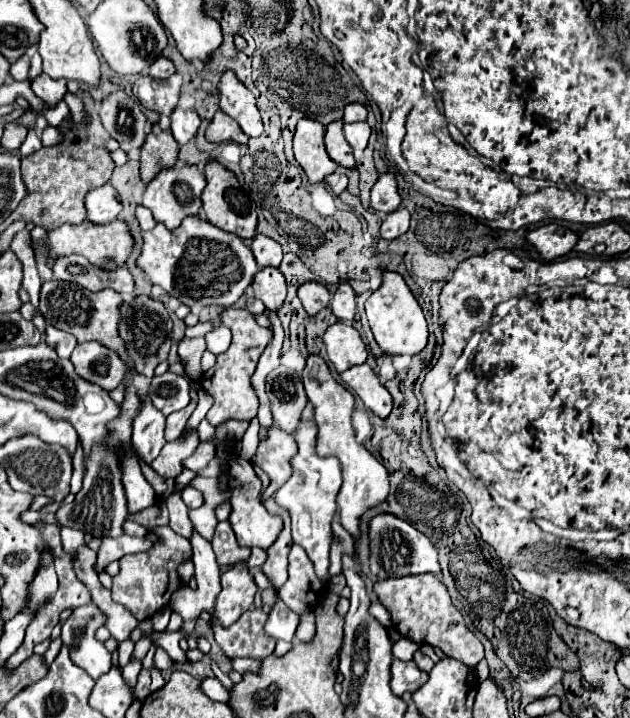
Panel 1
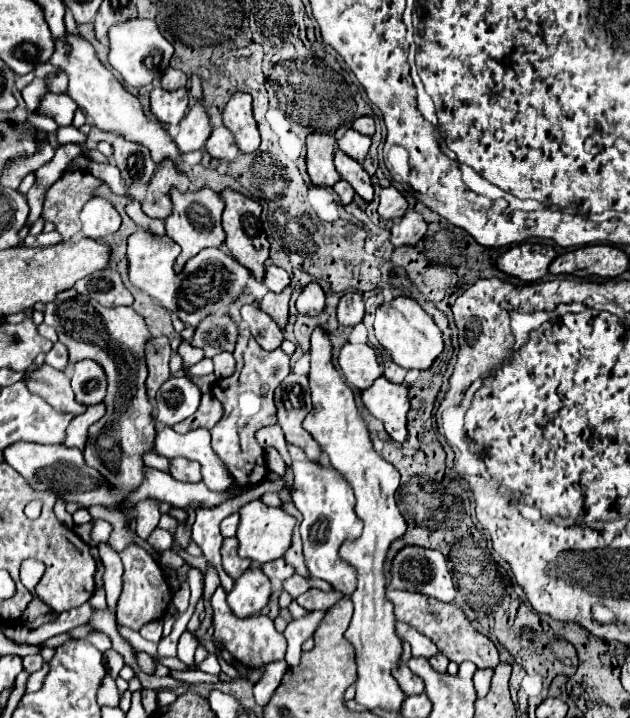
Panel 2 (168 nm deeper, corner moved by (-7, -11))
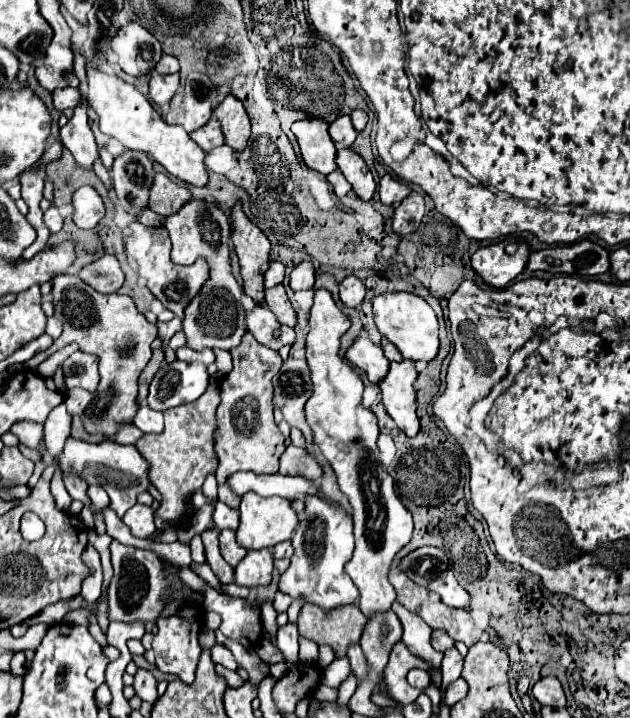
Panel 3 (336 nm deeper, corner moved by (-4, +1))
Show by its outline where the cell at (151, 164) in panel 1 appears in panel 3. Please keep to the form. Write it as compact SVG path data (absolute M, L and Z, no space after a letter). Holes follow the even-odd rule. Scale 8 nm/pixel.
M155 176L149 196L149 208L161 216L171 216L179 212L183 204L191 200L191 192L185 186L179 186L169 176Z

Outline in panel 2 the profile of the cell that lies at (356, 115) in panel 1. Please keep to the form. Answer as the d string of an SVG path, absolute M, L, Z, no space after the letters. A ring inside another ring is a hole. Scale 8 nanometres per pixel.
M362 116L362 118L356 118L352 128L360 134L366 134L366 136L372 136L374 134L374 120L370 116Z

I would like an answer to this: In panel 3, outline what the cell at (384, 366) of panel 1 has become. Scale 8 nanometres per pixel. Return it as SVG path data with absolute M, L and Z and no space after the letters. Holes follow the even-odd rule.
M387 338L381 340L381 348L383 348L383 352L385 352L385 356L387 356L389 362L401 362L403 360L403 356L399 354L399 350Z

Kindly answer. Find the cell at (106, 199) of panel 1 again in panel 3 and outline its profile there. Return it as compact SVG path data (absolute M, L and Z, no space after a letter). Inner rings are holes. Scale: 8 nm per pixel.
M81 186L71 196L73 204L73 222L77 228L95 228L105 214L101 196L91 186Z

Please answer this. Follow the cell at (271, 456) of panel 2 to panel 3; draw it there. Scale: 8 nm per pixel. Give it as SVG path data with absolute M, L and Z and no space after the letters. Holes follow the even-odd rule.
M287 446L287 452L281 456L281 474L301 474L309 480L319 480L323 476L321 464L305 450L297 446Z

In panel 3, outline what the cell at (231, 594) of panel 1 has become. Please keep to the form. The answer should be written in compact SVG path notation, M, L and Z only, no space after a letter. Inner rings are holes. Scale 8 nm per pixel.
M253 550L237 564L235 568L235 584L255 588L271 582L273 570L273 552L271 550Z

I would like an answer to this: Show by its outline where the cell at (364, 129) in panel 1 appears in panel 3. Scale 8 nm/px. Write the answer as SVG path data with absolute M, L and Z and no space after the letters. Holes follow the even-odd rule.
M341 116L341 118L333 120L329 124L329 134L331 134L331 140L335 144L345 144L345 146L351 146L353 140L355 140L355 136L357 136L357 132L355 132L349 116Z

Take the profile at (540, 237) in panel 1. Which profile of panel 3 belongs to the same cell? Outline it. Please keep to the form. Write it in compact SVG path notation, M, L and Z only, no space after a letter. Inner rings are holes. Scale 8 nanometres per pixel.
M491 244L479 248L471 256L471 268L493 288L505 288L517 274L523 272L529 258L529 246L519 244L515 254L505 252L505 244Z

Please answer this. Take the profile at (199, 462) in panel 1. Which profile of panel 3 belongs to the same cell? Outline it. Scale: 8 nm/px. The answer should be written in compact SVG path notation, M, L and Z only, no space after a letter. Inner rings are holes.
M211 384L207 392L201 396L201 400L163 412L165 416L163 432L144 434L135 444L141 456L145 456L145 462L149 464L151 484L163 496L161 506L155 515L175 526L185 526L191 520L191 516L195 514L191 494L203 486L209 472L217 470L217 452L213 448L213 434L217 430L215 418L217 406L219 406L219 388Z

